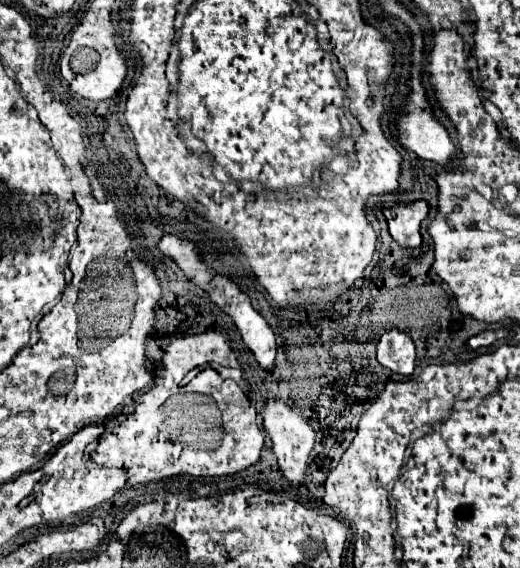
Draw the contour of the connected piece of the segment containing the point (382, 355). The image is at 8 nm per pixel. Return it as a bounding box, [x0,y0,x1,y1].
[376,327,416,375]

